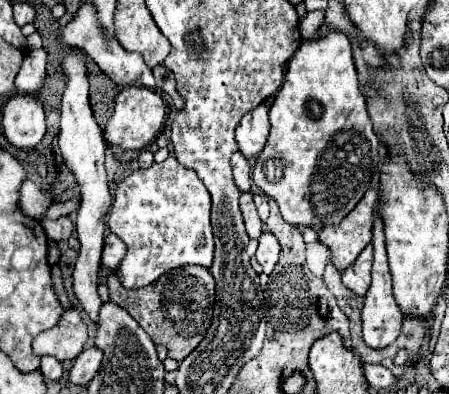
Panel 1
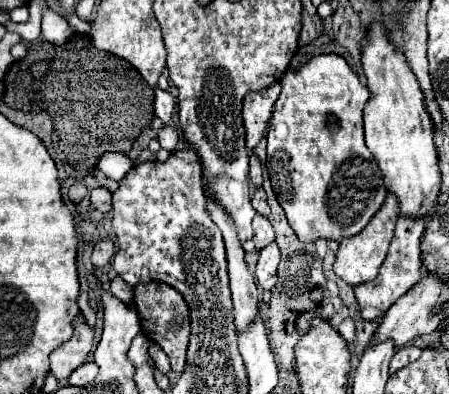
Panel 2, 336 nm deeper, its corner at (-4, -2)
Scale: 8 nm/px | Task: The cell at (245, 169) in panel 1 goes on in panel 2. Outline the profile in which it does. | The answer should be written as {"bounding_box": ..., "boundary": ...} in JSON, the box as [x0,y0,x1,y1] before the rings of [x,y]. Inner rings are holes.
{"bounding_box":[250,154,262,188],"boundary":[[[256,154],[250,156],[250,182],[256,188],[262,186],[262,164],[260,164],[260,158]]]}

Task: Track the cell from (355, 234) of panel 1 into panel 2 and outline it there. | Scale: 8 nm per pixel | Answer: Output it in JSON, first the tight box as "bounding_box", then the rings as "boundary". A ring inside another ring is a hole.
{"bounding_box":[334,194,398,286],"boundary":[[[388,194],[382,208],[374,214],[374,218],[368,222],[368,226],[362,232],[358,232],[352,238],[340,240],[340,248],[336,252],[336,262],[334,262],[334,272],[344,282],[348,282],[350,286],[356,286],[362,282],[370,282],[378,274],[386,246],[388,246],[388,240],[392,238],[392,232],[394,232],[396,218],[398,218],[398,200],[396,200],[396,196]]]}

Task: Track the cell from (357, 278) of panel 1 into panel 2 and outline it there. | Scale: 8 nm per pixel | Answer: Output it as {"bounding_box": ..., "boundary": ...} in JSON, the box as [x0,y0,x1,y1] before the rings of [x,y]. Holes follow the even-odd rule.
{"bounding_box":[354,218,426,320],"boundary":[[[400,218],[396,222],[394,238],[390,242],[386,260],[384,260],[378,276],[372,282],[364,282],[360,286],[354,286],[354,294],[356,294],[356,300],[360,304],[360,312],[362,312],[362,318],[364,320],[382,318],[386,314],[386,310],[422,278],[422,272],[420,272],[420,266],[422,266],[420,238],[422,238],[424,228],[426,228],[424,226],[424,220],[410,222],[408,218]]]}

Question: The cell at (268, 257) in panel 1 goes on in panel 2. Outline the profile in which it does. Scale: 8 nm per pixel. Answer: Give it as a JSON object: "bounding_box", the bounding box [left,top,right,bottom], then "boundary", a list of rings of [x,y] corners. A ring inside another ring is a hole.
{"bounding_box":[256,242,280,290],"boundary":[[[270,242],[260,250],[260,260],[256,266],[256,280],[264,290],[270,290],[276,284],[276,268],[280,262],[280,250],[276,242]]]}

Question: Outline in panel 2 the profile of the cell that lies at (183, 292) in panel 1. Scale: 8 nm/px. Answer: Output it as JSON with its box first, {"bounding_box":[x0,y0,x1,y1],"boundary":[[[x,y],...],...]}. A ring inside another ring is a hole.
{"bounding_box":[134,282,190,372],"boundary":[[[150,282],[150,284],[136,284],[134,286],[134,304],[136,312],[142,322],[142,330],[150,340],[160,344],[160,348],[166,352],[172,364],[172,372],[184,372],[186,366],[186,350],[190,342],[190,310],[186,300],[180,292],[176,292],[172,286],[164,282]]]}

